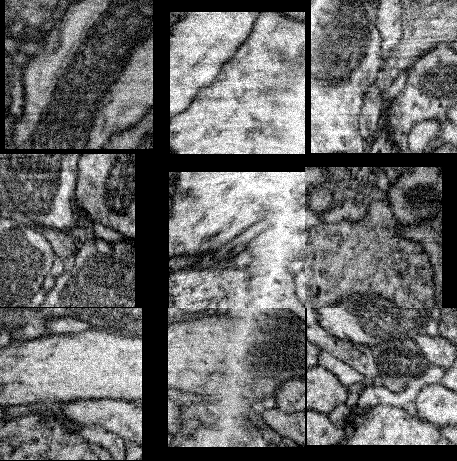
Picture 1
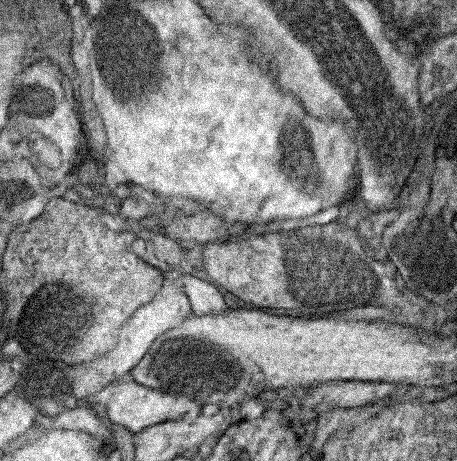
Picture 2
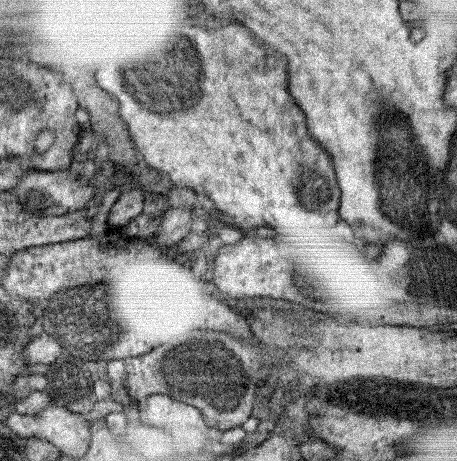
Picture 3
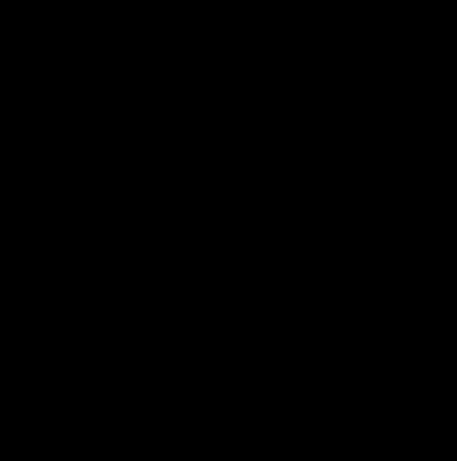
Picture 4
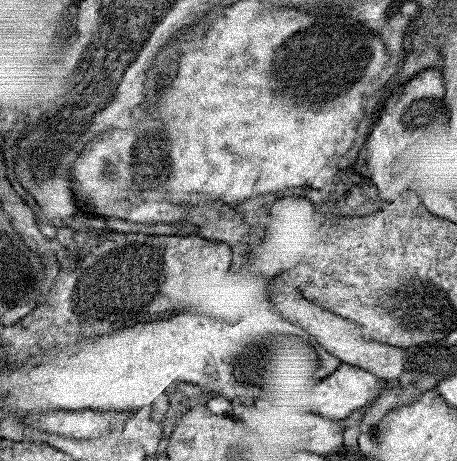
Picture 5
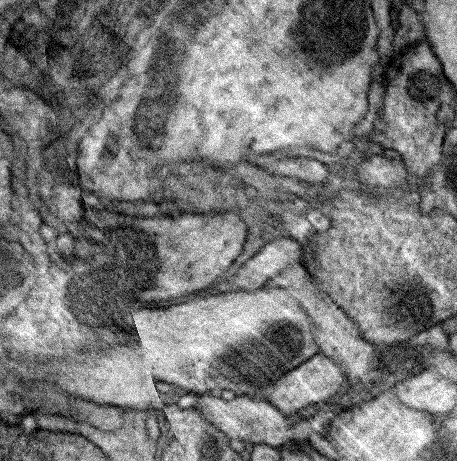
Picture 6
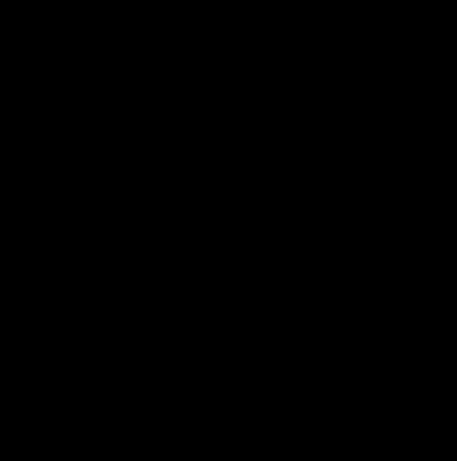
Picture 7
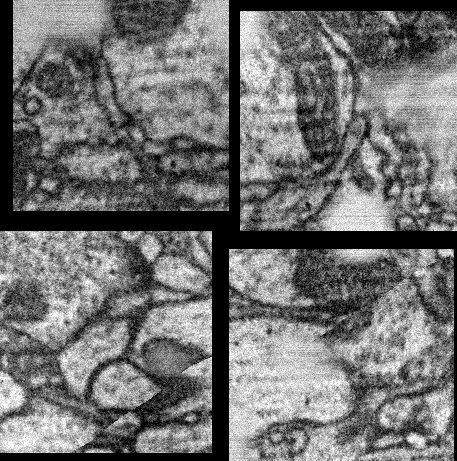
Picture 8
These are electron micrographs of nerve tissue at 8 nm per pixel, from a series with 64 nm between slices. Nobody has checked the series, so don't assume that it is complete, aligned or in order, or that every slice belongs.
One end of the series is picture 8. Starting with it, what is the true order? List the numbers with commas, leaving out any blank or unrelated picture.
8, 6, 5, 2, 1, 3

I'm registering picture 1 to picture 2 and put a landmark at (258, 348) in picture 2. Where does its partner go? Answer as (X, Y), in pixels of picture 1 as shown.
(207, 355)

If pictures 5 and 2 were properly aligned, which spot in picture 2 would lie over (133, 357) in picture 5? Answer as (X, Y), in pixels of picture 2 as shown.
(310, 344)

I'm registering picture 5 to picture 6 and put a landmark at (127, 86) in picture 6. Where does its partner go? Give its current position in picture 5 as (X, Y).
(121, 118)

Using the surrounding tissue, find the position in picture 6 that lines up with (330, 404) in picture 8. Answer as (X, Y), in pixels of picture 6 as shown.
(117, 388)

